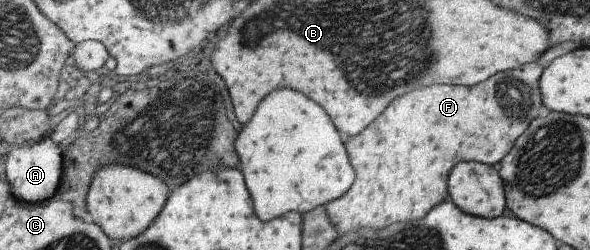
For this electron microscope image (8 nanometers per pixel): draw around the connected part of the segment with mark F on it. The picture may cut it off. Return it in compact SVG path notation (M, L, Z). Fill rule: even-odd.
M530 62L514 73L498 73L490 81L476 87L458 85L430 85L426 89L414 89L386 109L374 125L362 133L362 137L350 137L346 147L350 149L350 159L358 169L358 181L346 197L340 197L330 205L330 219L344 231L360 227L384 229L400 221L418 221L448 197L448 175L452 167L460 161L482 161L488 165L500 163L512 149L516 139L537 119L545 105L541 92L541 77L546 66Z

